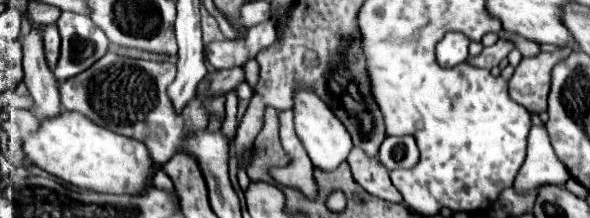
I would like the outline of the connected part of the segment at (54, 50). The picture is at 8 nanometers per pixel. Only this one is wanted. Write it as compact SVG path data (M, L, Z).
M32 23L32 27L38 27L44 33L42 35L42 41L44 41L46 61L48 61L50 69L54 69L56 67L56 61L60 57L60 35L58 35L56 25L38 25L38 23Z

